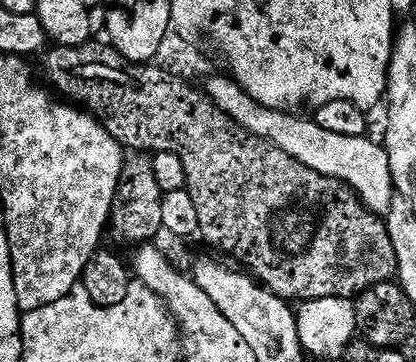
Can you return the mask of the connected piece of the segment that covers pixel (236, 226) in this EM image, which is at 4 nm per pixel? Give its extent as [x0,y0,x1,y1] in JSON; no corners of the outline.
[41,39,397,303]

